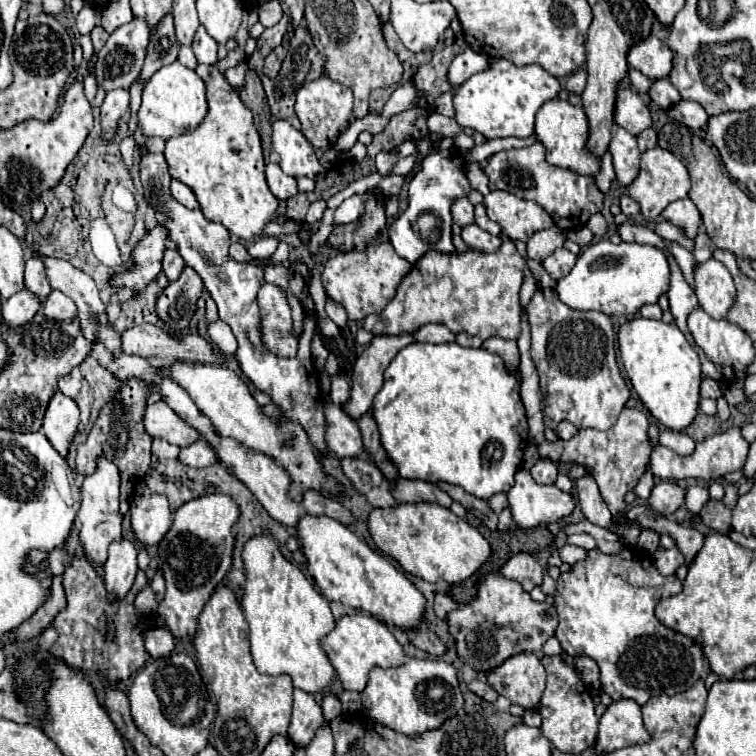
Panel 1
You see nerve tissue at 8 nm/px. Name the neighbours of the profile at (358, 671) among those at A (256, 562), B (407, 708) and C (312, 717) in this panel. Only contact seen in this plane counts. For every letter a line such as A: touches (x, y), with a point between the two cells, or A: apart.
A: touches (324, 651)
B: touches (382, 667)
C: apart

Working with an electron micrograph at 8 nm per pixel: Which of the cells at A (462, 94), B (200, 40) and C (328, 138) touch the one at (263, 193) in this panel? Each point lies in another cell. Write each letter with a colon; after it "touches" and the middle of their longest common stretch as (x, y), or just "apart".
A: apart
B: touches (206, 63)
C: apart

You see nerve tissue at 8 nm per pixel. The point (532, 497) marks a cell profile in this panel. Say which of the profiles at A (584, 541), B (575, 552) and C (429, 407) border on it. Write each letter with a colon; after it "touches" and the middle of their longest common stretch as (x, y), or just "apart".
A: apart
B: apart
C: touches (514, 479)

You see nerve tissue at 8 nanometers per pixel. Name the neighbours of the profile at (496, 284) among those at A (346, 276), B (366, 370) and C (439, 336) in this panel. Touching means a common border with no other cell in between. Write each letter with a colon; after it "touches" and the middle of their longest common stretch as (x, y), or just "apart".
A: touches (390, 300)
B: touches (393, 335)
C: touches (436, 323)

